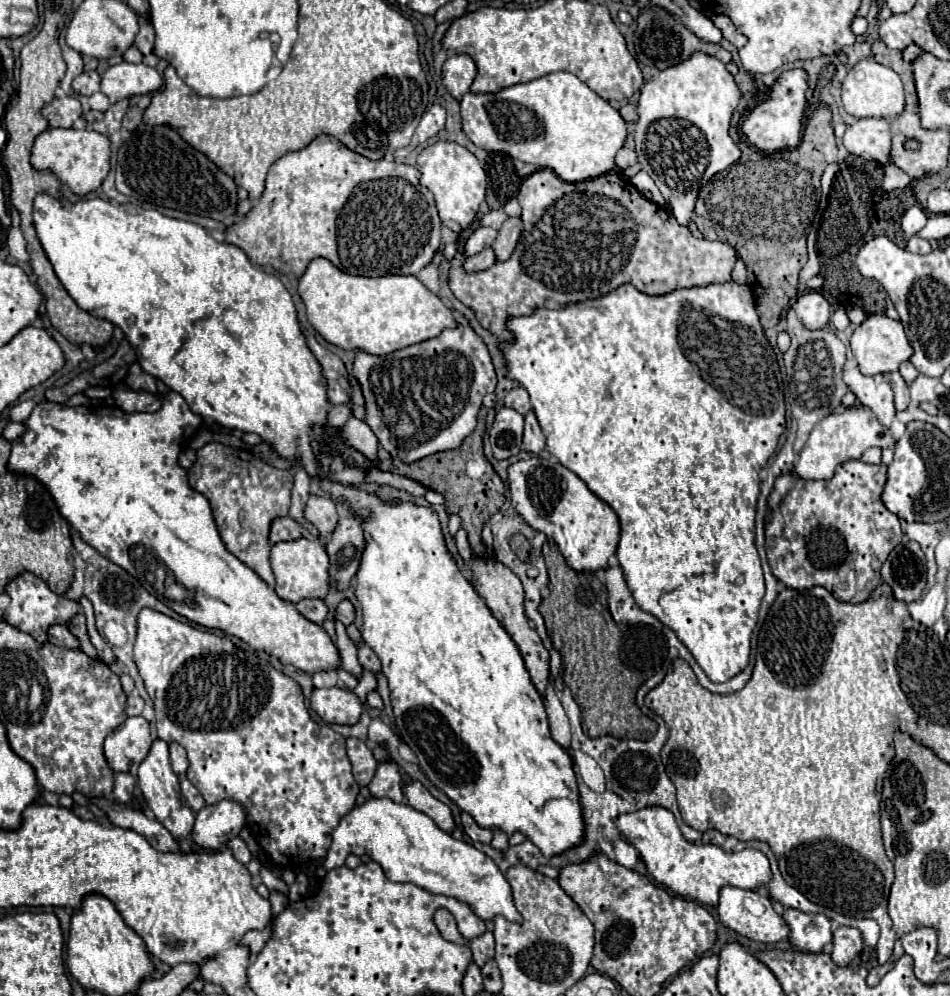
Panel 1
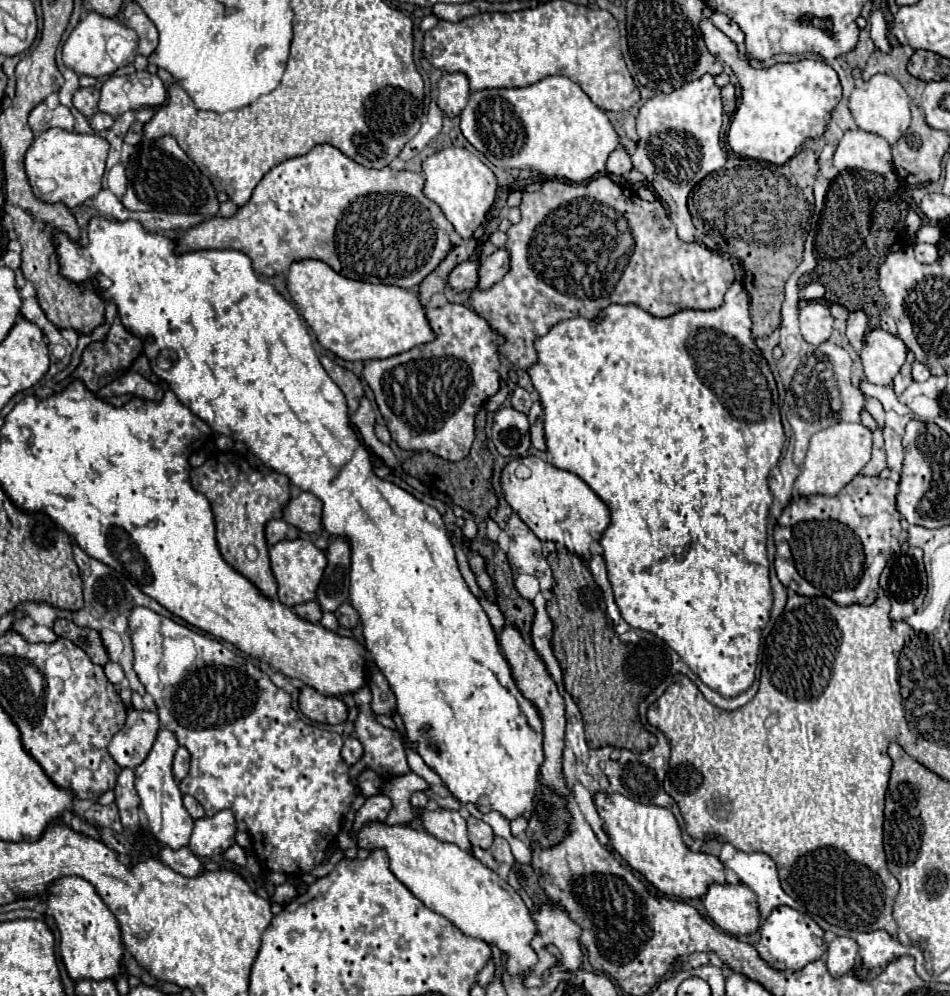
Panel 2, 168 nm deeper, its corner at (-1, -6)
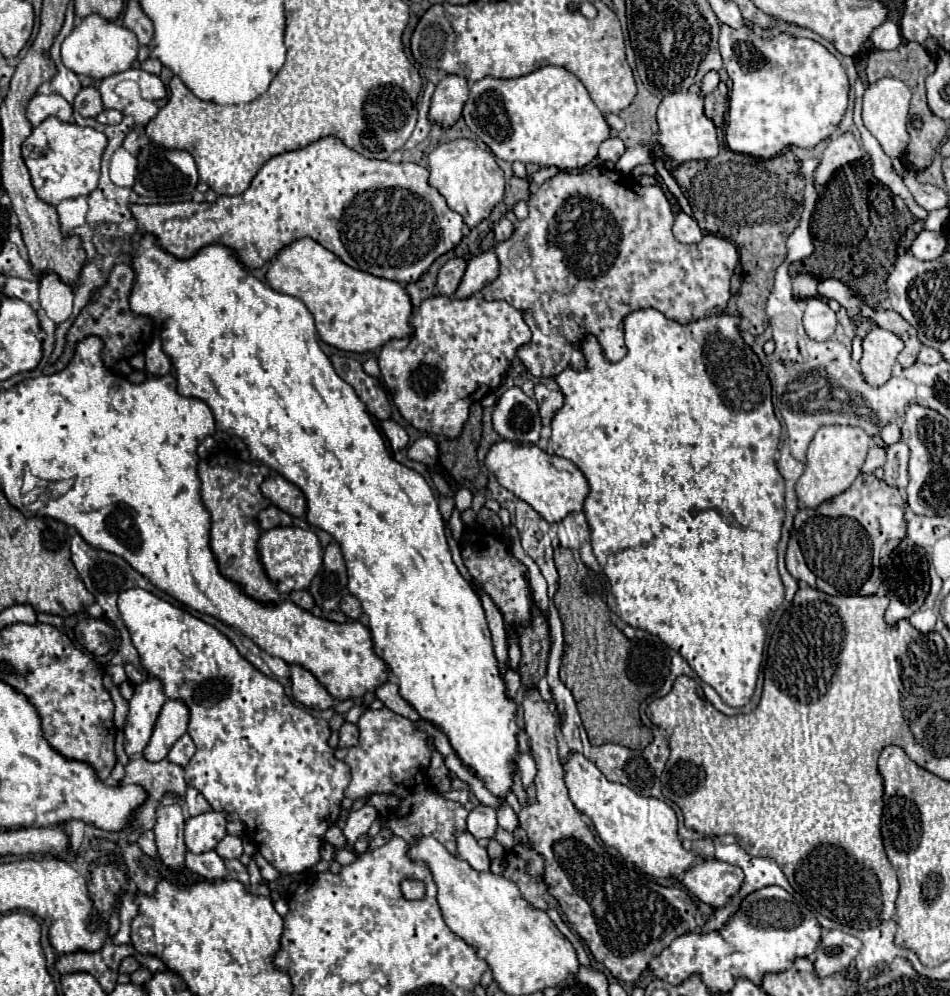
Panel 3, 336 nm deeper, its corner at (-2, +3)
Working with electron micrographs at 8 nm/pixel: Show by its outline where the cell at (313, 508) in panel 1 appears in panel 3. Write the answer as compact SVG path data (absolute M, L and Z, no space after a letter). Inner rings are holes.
M280 474L270 476L262 484L262 494L274 506L278 506L280 510L284 510L284 512L288 512L296 518L306 516L306 496L304 496L304 492L296 484L288 482L284 476L280 476Z

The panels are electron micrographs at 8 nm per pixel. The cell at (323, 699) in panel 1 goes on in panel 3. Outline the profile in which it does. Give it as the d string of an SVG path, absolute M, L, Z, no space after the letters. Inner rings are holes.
M290 666L292 672L292 694L310 710L326 710L334 706L334 698L328 690L302 666Z

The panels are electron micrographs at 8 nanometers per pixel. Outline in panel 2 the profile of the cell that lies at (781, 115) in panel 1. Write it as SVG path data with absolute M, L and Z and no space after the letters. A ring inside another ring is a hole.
M709 19L701 21L701 31L711 55L729 65L741 85L739 105L727 131L727 145L733 155L783 165L805 141L817 139L827 131L831 113L841 101L841 83L833 67L821 59L801 59L755 69L739 53L737 45Z

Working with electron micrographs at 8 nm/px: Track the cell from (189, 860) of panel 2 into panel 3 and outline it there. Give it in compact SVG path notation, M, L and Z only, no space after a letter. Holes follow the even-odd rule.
M186 852L186 868L196 872L198 876L206 878L206 880L222 880L226 876L226 868L224 868L224 860L214 852L204 852L204 854L192 854Z

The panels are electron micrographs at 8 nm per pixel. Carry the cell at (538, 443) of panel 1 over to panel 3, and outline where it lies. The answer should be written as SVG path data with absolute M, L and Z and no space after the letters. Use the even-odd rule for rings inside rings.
M536 384L534 386L536 392L536 402L538 402L538 410L540 410L540 418L542 418L542 426L550 426L550 420L554 416L554 412L562 406L562 394L558 390L550 390L544 384Z

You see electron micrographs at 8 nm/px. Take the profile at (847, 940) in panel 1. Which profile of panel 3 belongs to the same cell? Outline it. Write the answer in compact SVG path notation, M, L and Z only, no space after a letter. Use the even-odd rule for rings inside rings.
M830 930L822 936L816 952L814 952L814 964L818 976L830 976L834 972L844 972L850 962L856 958L862 942L846 934L842 930Z

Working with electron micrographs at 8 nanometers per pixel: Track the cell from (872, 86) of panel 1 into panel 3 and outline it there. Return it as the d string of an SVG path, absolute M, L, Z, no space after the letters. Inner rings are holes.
M880 78L874 84L868 84L864 92L864 104L862 104L862 120L864 126L870 130L870 134L880 142L884 152L892 158L902 156L908 144L908 132L906 132L906 122L908 122L908 106L910 106L912 92L910 88L898 80L898 78Z

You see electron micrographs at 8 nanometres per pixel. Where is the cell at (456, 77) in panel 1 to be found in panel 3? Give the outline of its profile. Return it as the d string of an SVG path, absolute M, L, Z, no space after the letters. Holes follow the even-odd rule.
M446 74L432 96L430 120L440 122L442 126L452 126L460 114L462 106L468 100L468 82L458 74Z

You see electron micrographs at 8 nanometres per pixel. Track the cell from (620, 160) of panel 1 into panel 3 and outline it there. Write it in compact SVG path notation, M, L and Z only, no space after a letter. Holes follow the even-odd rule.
M608 138L602 142L598 150L598 158L604 162L616 162L624 152L626 152L626 146L622 144L620 138Z

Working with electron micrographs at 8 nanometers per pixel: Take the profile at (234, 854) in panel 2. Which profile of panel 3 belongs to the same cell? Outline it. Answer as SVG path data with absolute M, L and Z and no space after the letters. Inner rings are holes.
M228 834L228 836L216 846L216 852L218 852L222 858L240 858L240 854L242 854L242 840L240 840L238 836Z

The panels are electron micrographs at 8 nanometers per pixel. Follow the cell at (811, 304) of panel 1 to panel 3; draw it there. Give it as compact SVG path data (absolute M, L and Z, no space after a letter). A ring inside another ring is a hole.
M808 298L804 310L804 330L812 340L828 340L836 330L836 312L822 298Z

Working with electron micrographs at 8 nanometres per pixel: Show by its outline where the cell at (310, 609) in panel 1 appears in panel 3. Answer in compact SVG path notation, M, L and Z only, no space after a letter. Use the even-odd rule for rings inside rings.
M298 590L298 592L290 592L290 596L288 596L294 604L298 604L300 608L304 608L304 610L312 610L314 608L314 598L310 596L310 592L308 590Z

